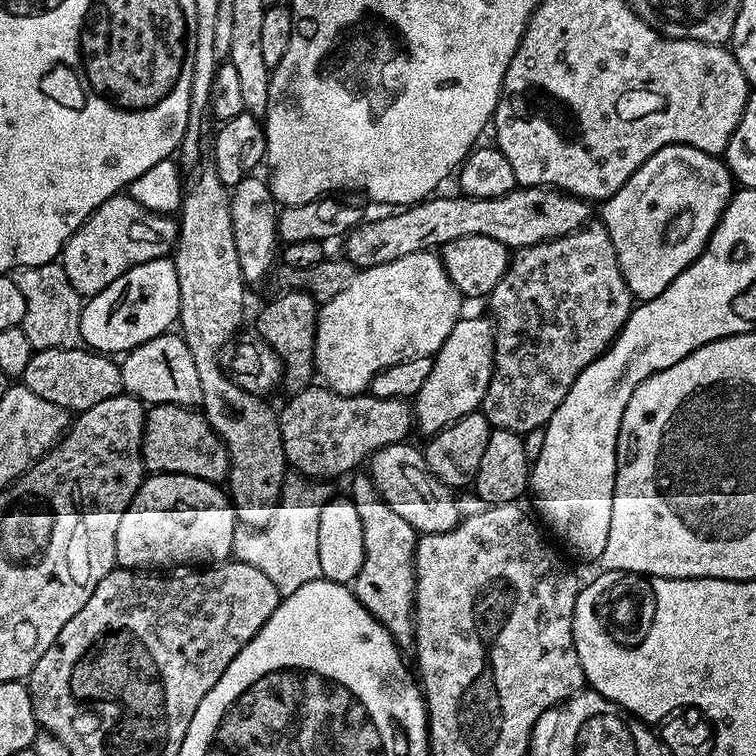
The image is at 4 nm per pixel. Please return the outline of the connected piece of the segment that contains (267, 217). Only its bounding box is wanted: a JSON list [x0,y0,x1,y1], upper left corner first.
[230,175,278,285]

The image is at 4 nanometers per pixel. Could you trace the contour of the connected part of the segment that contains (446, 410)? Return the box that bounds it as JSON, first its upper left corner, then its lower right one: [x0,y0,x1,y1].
[414,320,496,434]

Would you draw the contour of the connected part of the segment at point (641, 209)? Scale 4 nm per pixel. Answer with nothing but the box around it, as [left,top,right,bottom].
[599,144,733,302]

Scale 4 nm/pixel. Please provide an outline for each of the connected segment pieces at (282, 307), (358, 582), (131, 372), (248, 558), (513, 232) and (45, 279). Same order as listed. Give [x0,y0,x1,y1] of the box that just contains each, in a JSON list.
[[256,290,318,394],[350,474,418,645],[119,334,201,406],[232,478,332,597],[343,186,589,269],[11,262,82,350]]

